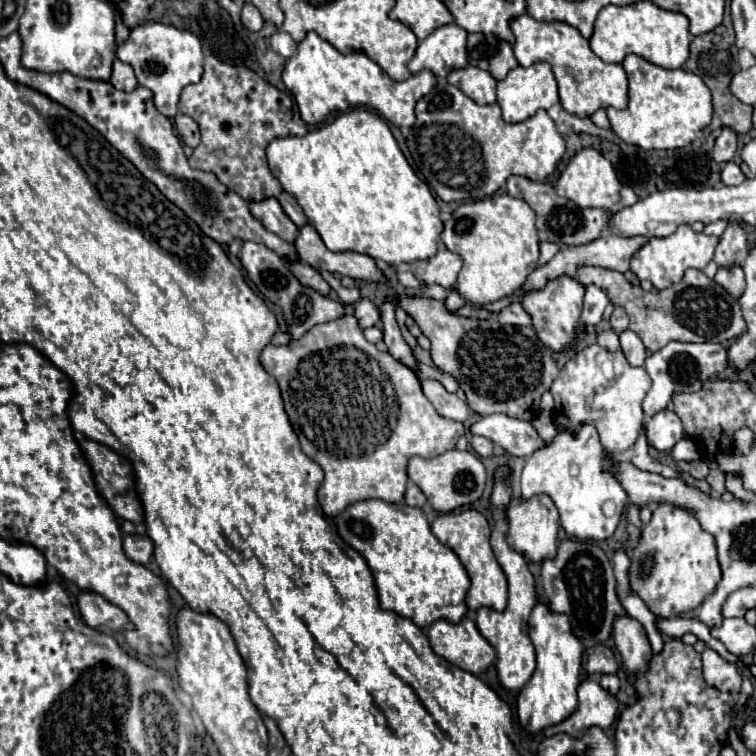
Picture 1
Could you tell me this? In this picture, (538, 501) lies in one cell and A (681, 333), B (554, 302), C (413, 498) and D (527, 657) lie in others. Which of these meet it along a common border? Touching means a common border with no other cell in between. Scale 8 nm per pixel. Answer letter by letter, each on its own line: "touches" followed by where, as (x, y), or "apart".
A: apart
B: apart
C: apart
D: touches (507, 532)

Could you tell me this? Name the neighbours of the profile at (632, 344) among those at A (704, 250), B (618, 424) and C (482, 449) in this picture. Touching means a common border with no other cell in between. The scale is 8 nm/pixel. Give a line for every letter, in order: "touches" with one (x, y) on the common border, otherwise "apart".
A: apart
B: touches (628, 361)
C: apart

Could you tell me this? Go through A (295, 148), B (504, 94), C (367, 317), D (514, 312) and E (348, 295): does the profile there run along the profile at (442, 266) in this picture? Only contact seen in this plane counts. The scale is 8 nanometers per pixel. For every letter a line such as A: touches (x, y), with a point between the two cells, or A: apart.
A: touches (425, 258)
B: apart
C: apart
D: apart
E: apart

